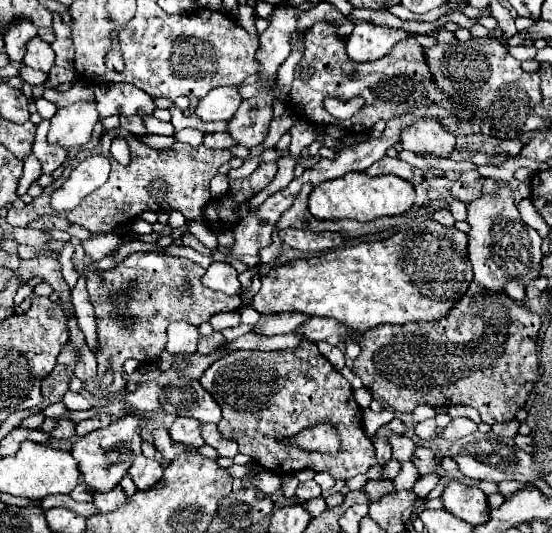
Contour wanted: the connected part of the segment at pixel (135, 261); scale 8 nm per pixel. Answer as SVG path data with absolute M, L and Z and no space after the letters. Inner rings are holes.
M135 252L121 260L115 270L103 272L95 270L93 260L85 254L83 264L89 300L95 306L101 348L97 354L99 374L97 378L83 382L83 387L97 398L105 398L125 388L123 362L127 358L135 358L141 364L159 360L159 354L165 350L167 326L171 322L183 320L197 326L207 322L217 312L235 310L241 306L239 296L227 296L221 292L207 290L201 284L201 276L205 274L205 270L187 258L173 258L155 252ZM107 370L113 370L113 384L105 390L100 390L99 382L103 378L103 372Z

